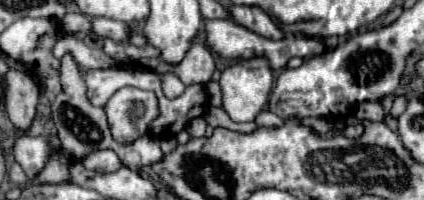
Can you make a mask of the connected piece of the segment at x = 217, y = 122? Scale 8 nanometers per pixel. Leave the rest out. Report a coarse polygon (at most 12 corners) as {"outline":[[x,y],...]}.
{"outline":[[208,108],[204,120],[212,128],[254,132],[254,122],[232,122],[222,108]]}

